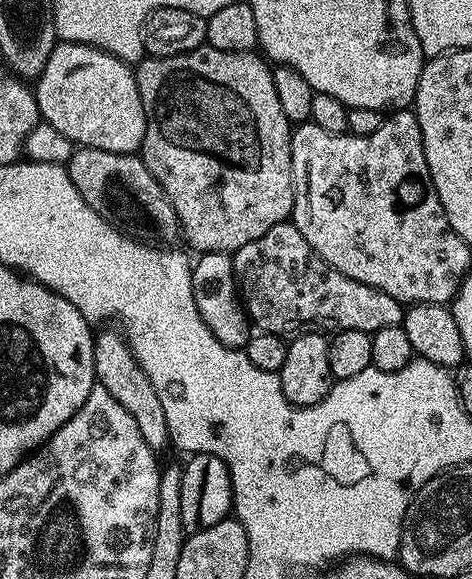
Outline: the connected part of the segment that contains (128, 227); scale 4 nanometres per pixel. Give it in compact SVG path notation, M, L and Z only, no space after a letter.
M78 146L70 161L65 163L64 170L86 203L123 234L150 244L174 244L177 243L174 241L179 241L180 227L176 212L164 188L154 179L152 172L148 172L138 154L117 154Z

